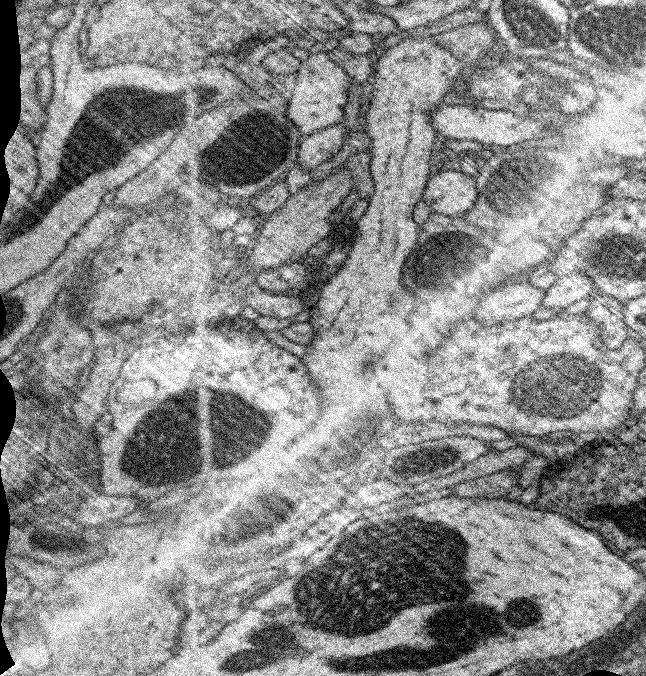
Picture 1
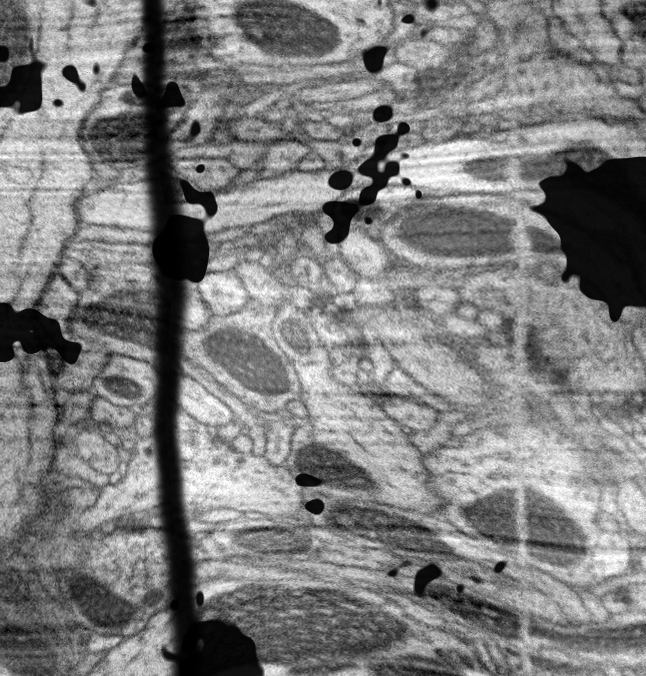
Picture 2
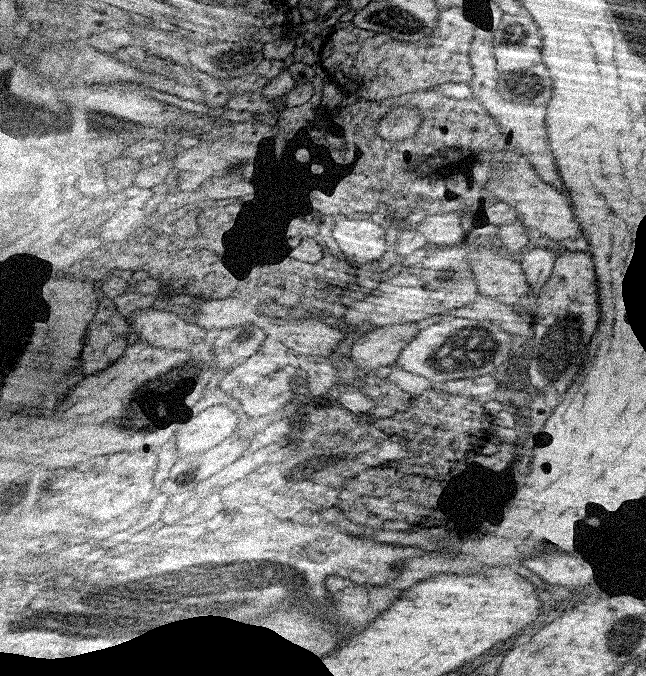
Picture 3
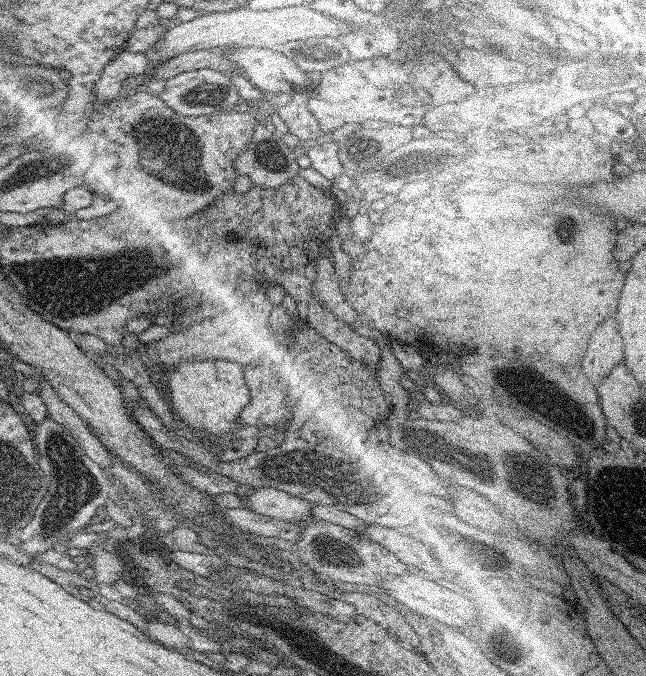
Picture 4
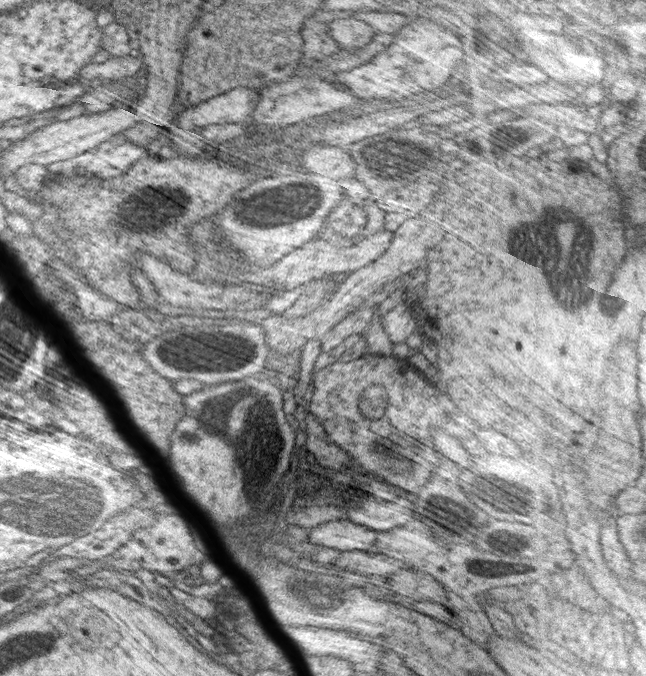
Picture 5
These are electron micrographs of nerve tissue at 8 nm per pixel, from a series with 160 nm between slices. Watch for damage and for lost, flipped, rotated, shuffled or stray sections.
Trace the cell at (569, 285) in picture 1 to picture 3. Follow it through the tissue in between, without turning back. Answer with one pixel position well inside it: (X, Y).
(379, 349)

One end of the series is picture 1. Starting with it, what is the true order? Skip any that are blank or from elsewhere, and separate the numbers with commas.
1, 2, 3, 4, 5

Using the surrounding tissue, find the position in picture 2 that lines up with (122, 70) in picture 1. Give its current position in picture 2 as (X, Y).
(584, 125)

